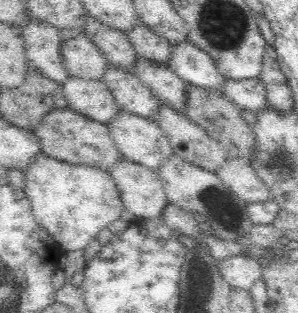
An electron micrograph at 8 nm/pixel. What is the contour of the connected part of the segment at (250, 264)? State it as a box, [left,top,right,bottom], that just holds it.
[218,254,261,290]

